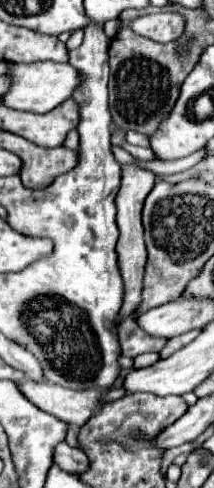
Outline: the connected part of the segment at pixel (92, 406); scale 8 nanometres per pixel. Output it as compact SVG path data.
M22 379L16 387L30 403L74 427L82 427L90 419L100 407L100 397L104 393L102 389L74 391L48 381L36 383L32 379Z

